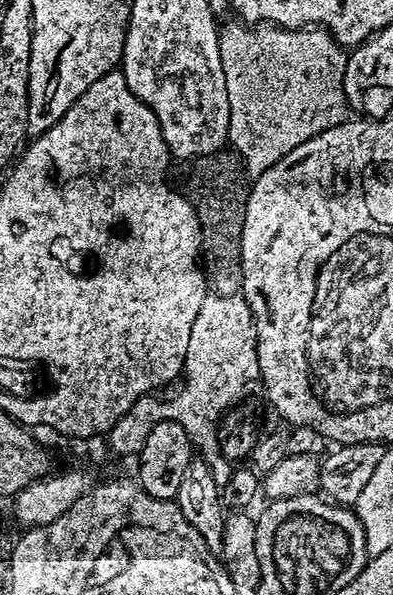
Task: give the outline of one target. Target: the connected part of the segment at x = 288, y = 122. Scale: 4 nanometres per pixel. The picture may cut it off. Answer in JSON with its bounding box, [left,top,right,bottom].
[219,19,349,178]

